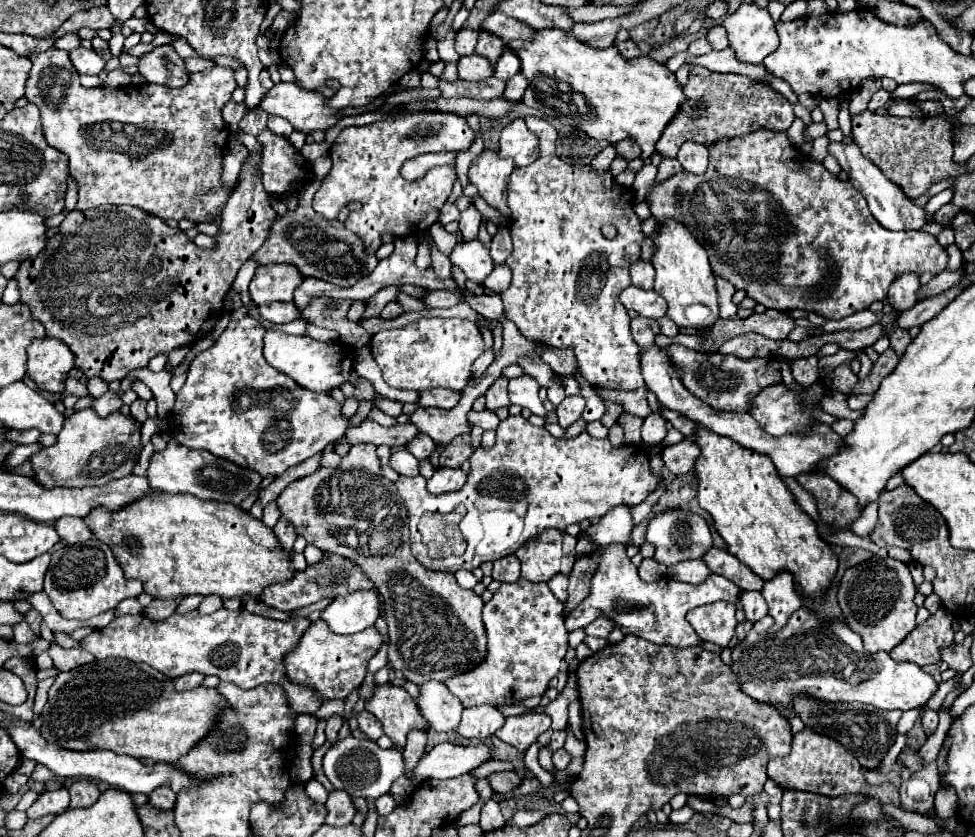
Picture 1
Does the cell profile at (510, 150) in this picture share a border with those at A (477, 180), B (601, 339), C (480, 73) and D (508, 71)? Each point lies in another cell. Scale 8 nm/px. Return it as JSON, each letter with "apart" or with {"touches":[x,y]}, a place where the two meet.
{"A":{"touches":[508,157]},"B":{"touches":[538,144]},"C":"apart","D":"apart"}

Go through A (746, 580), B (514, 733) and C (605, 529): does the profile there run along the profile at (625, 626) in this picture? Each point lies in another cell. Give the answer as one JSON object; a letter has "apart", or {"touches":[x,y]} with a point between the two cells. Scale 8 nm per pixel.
{"A":{"touches":[728,579]},"B":"apart","C":{"touches":[612,544]}}

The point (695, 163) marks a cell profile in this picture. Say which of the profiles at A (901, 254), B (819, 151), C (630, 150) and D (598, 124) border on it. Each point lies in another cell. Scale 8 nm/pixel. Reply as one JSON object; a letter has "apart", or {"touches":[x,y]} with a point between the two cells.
{"A":{"touches":[702,172]},"B":"apart","C":"apart","D":"apart"}

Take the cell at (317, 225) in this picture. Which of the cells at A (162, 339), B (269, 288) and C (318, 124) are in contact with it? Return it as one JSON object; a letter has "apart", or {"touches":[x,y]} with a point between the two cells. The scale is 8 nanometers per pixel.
{"A":{"touches":[266,238]},"B":{"touches":[287,262]},"C":"apart"}

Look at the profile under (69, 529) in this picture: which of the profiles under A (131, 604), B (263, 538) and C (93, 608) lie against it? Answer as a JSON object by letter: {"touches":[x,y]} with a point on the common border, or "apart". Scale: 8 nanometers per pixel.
{"A":"apart","B":{"touches":[88,526]},"C":{"touches":[80,542]}}

